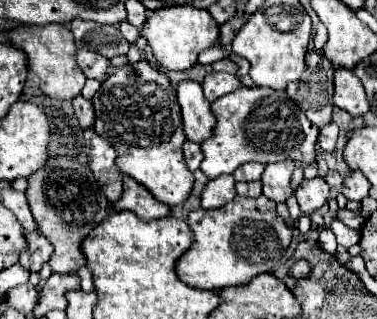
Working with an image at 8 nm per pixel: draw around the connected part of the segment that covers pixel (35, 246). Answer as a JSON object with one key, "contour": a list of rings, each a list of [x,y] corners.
{"contour":[[[38,231],[26,235],[26,241],[28,241],[28,255],[20,261],[20,265],[26,267],[26,269],[32,271],[32,273],[38,273],[38,271],[42,269],[42,265],[44,265],[46,261],[50,261],[52,245],[50,245],[50,241],[48,241],[42,233],[38,233]]]}

